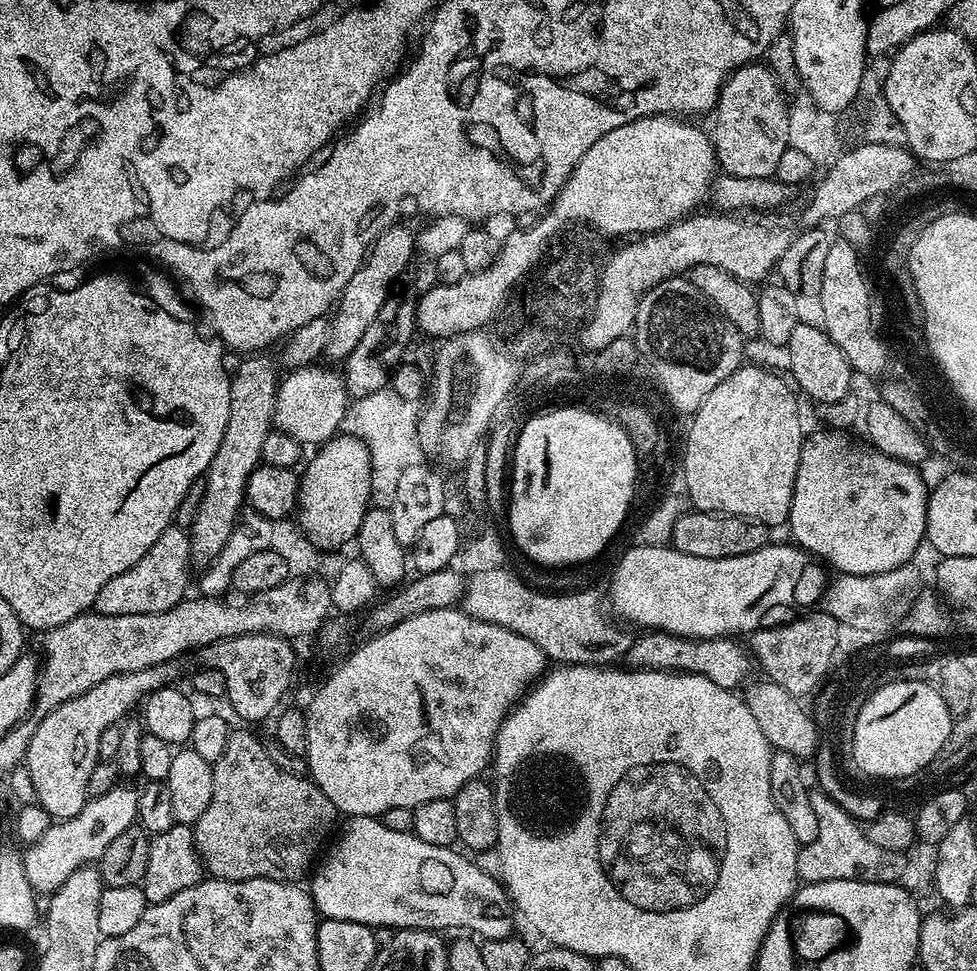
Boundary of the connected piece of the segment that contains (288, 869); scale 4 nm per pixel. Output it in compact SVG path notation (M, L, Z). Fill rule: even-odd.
M233 730L226 738L226 751L218 762L212 765L214 774L214 798L206 806L206 814L194 825L196 852L205 873L217 880L267 880L299 881L300 875L311 869L312 855L332 828L332 819L338 816L336 808L322 794L320 787L304 776L286 774L278 768L278 759L264 749L264 744L252 732Z

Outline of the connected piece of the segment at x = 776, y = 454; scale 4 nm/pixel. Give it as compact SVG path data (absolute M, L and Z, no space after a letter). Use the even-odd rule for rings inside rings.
M741 366L737 368L734 374L730 374L730 378L718 382L718 386L714 386L714 390L710 390L705 404L696 412L698 419L690 426L690 442L687 443L684 454L684 480L689 491L687 499L695 511L715 512L722 516L742 516L745 520L757 520L758 523L769 526L783 525L787 521L792 505L792 495L794 494L794 478L798 474L798 458L802 454L806 431L804 432L803 426L800 425L800 412L796 409L797 393L790 387L789 381L785 380L780 376L775 376L772 372L767 372L764 368Z

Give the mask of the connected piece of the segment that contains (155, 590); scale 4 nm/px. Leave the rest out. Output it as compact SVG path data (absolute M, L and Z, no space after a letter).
M169 526L142 554L142 558L134 566L122 570L118 578L110 578L102 590L98 590L95 611L104 616L114 614L150 614L165 612L173 608L189 595L188 564L193 563L189 533L185 529Z

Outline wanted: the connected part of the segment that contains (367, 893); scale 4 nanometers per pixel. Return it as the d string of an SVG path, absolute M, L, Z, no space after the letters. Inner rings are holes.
M353 816L343 821L344 829L340 832L340 841L337 842L336 848L328 852L328 857L319 864L315 869L316 877L310 883L312 901L316 903L317 913L326 920L349 920L366 924L373 929L380 926L390 926L397 930L402 928L427 928L429 930L445 930L444 928L465 928L465 933L473 937L485 940L501 940L507 936L513 935L512 916L514 917L514 908L510 903L510 897L501 881L497 877L486 874L475 864L463 851L456 852L455 847L443 848L442 846L430 846L430 842L422 842L415 832L403 832L402 830L390 830L390 826L384 824L383 819L375 816Z

